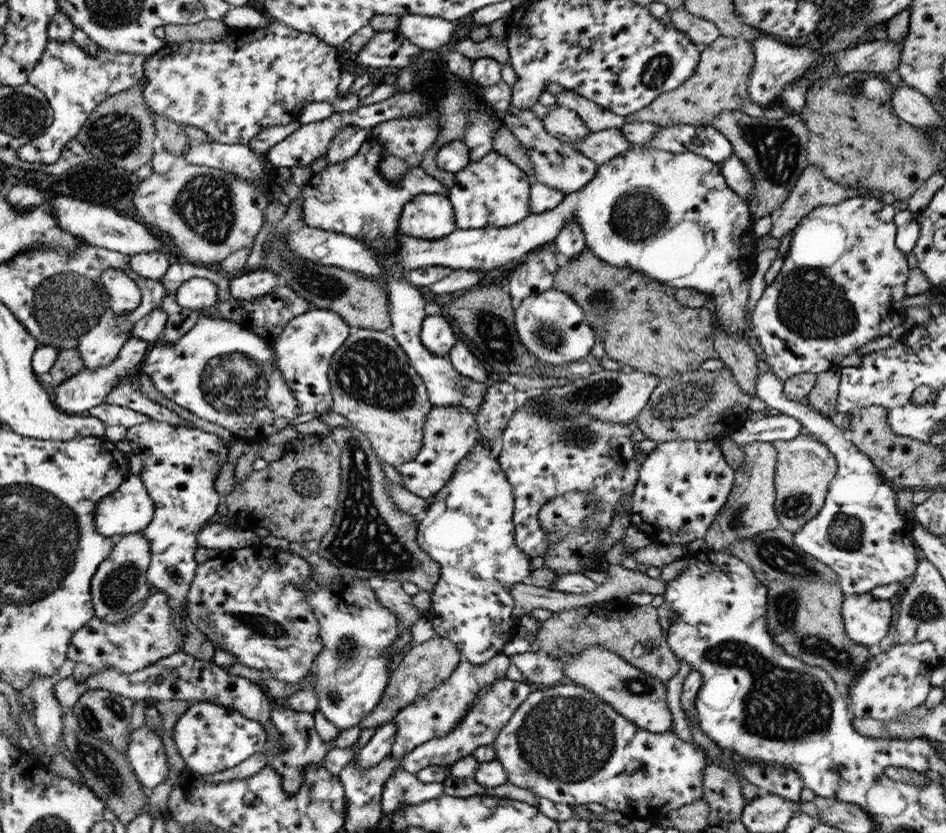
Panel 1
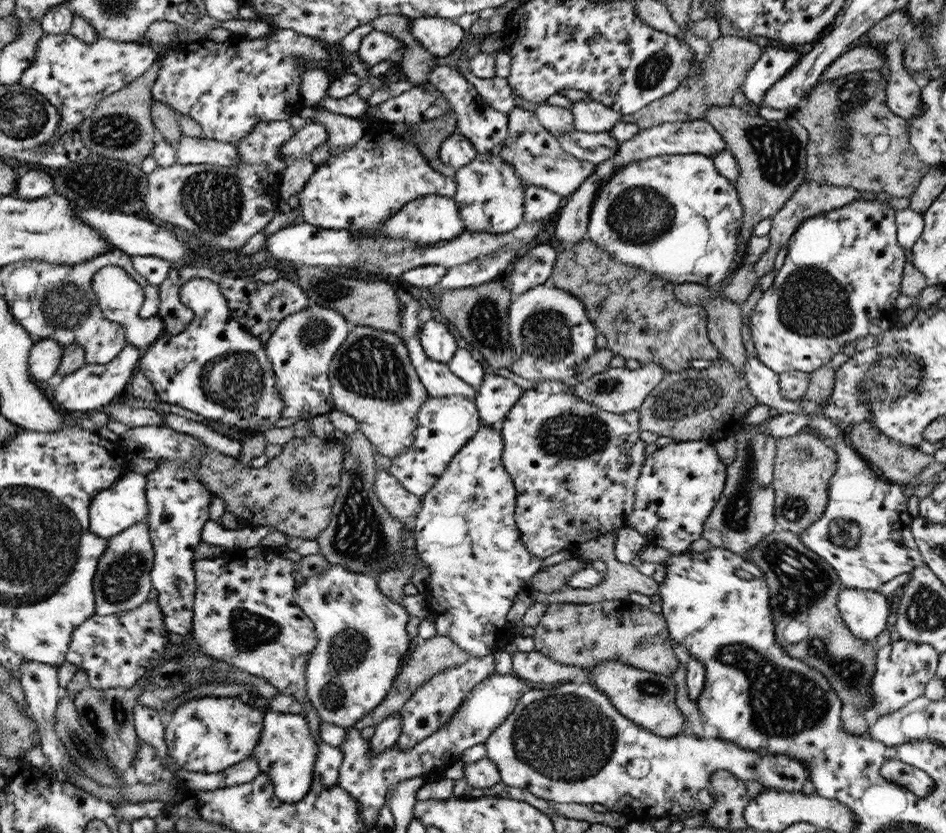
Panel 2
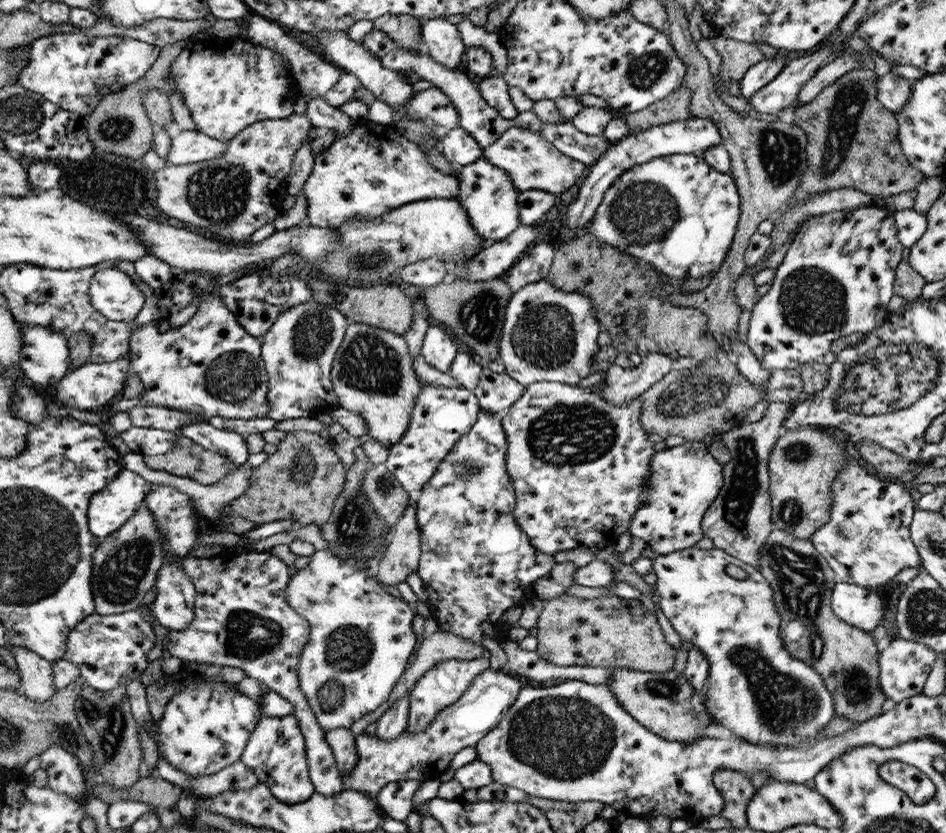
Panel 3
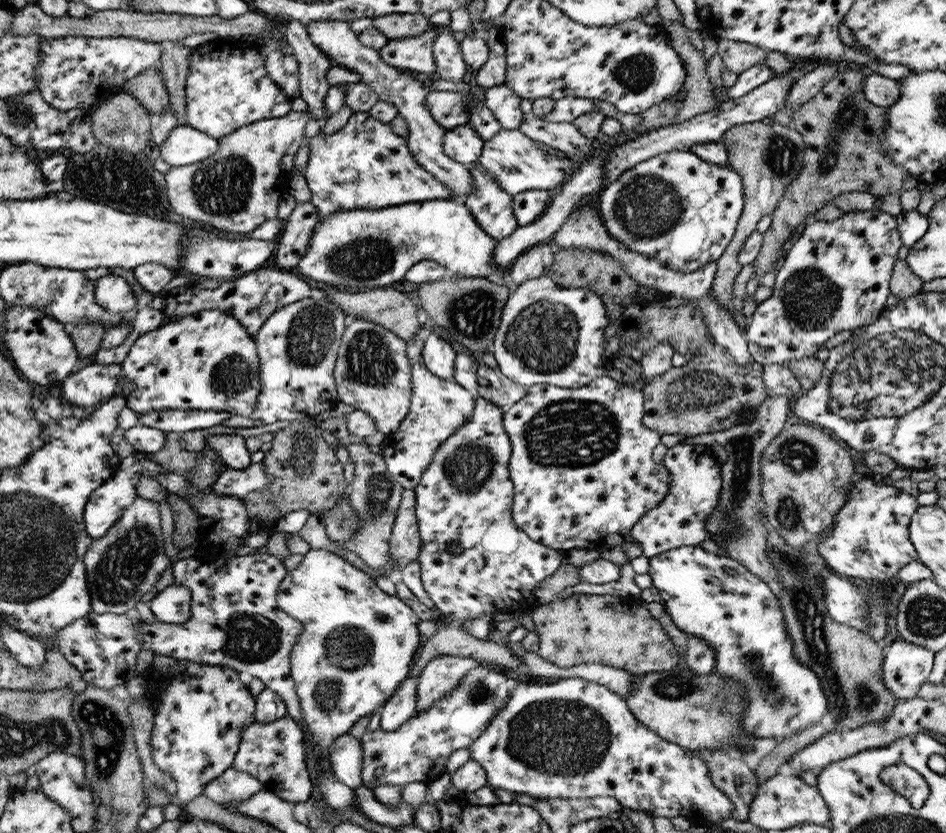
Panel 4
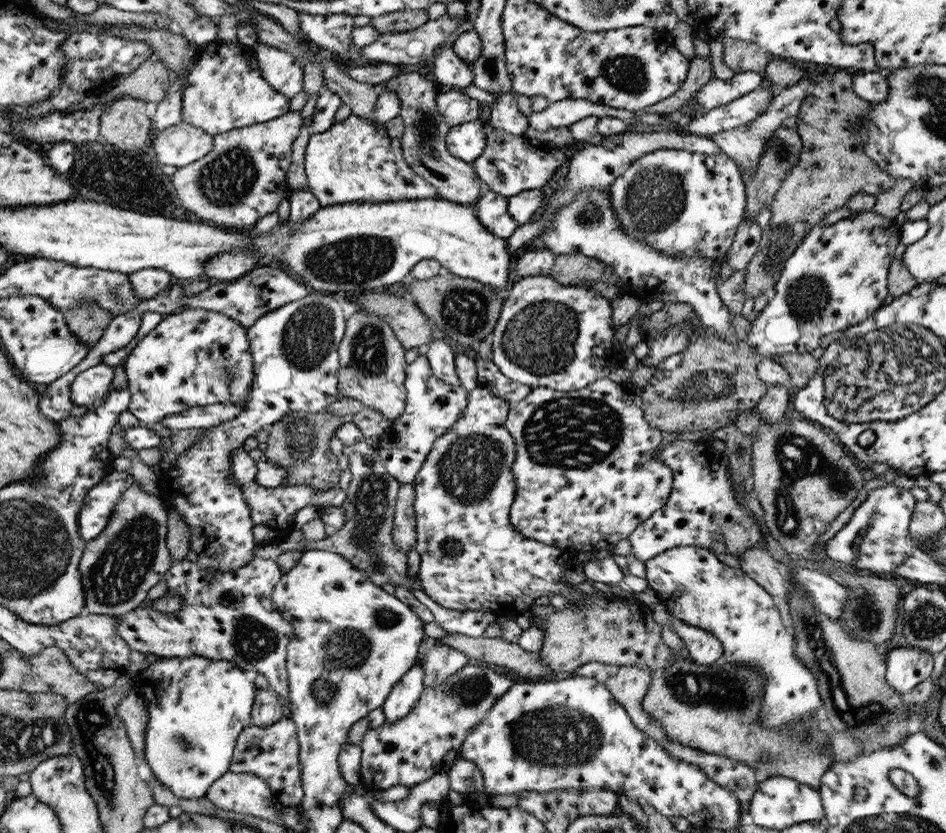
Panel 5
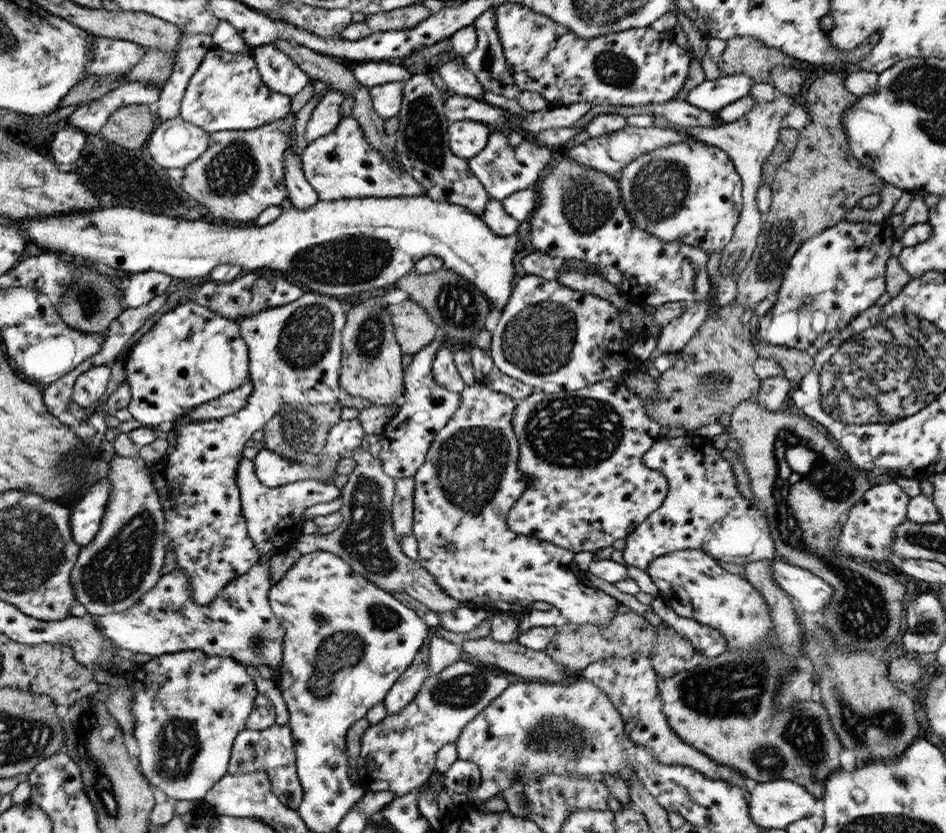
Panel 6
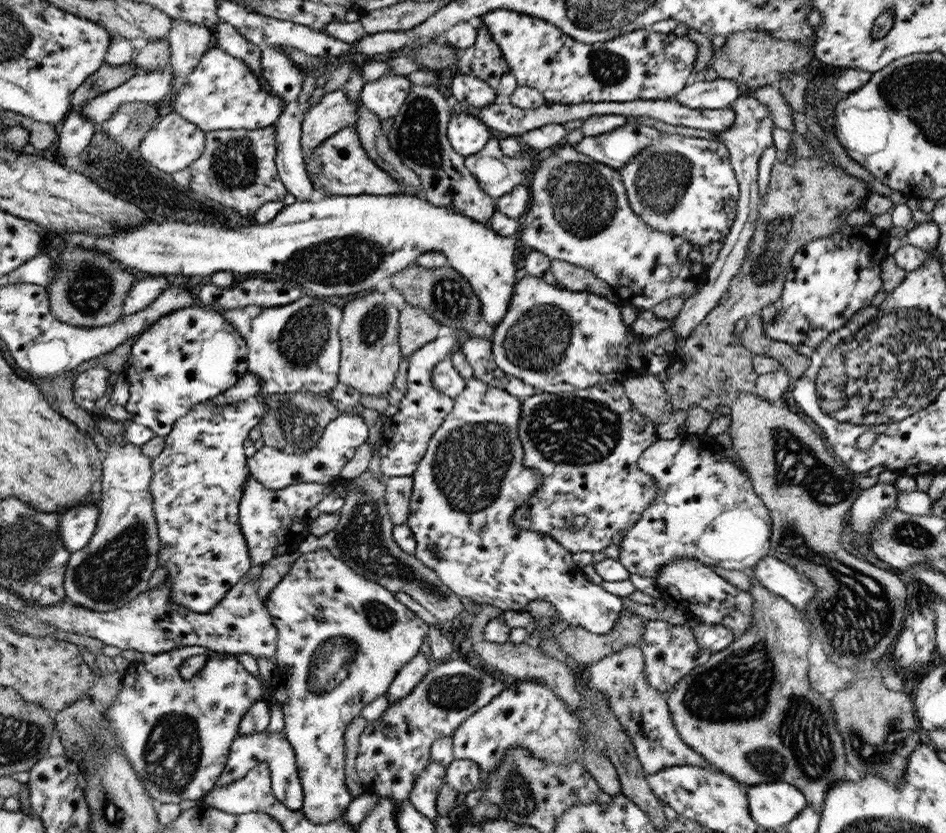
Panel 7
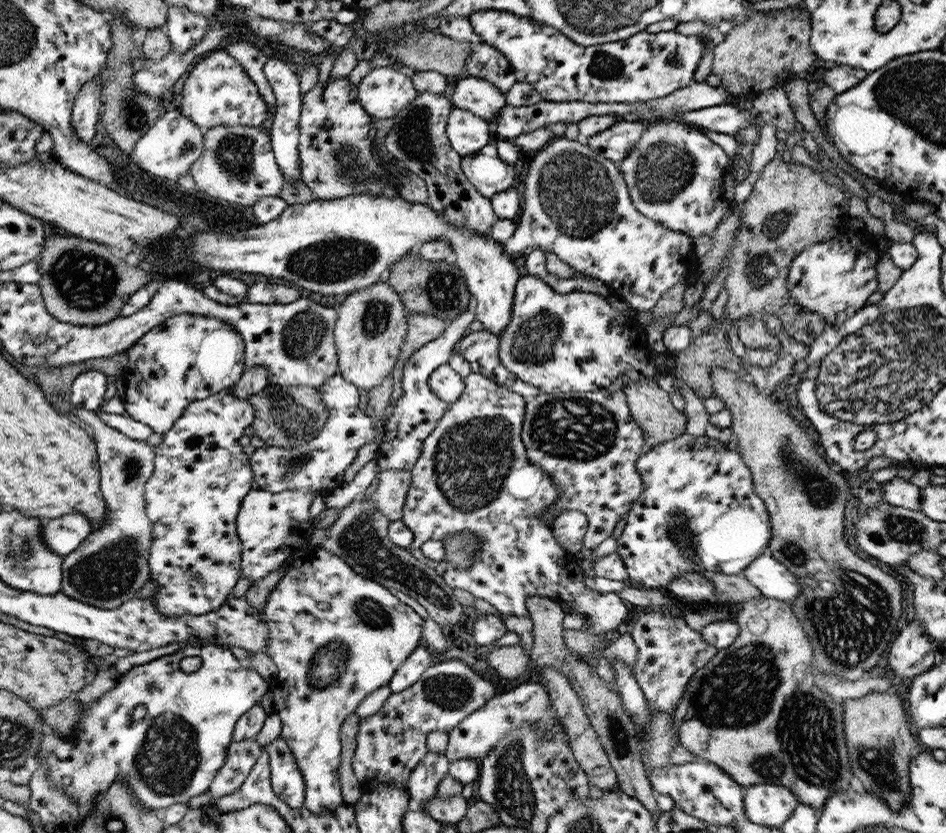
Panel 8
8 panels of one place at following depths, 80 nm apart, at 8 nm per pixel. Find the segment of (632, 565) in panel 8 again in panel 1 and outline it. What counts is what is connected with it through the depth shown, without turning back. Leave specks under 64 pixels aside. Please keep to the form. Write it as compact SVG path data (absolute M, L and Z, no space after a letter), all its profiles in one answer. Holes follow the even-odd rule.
M668 441L660 443L639 467L631 503L631 526L644 532L652 543L688 544L705 536L734 486L735 470L726 462L716 441Z

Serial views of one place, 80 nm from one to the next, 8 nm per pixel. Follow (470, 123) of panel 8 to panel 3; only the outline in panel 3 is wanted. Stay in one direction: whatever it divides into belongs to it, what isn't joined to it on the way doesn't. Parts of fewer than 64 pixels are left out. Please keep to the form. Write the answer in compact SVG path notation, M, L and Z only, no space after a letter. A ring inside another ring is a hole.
M458 126L443 134L440 147L443 157L448 162L456 162L462 166L472 164L480 156L484 156L484 150L477 143L476 137Z

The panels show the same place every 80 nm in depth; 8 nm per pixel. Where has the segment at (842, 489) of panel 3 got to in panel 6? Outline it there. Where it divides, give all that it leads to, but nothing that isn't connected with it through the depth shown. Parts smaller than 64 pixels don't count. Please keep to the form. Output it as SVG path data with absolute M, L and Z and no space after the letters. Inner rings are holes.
M896 482L876 485L868 489L862 500L848 512L843 526L835 534L835 546L844 554L872 560L880 564L888 563L893 556L893 536L895 528L907 519L907 508L911 497Z

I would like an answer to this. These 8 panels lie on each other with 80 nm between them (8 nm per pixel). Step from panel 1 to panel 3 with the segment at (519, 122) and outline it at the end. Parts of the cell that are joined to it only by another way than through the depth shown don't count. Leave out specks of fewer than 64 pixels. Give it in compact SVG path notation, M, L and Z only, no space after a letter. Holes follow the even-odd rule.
M511 126L502 136L484 150L486 160L502 167L513 180L518 192L530 189L545 190L559 197L579 186L591 166L560 152L547 138L521 126Z

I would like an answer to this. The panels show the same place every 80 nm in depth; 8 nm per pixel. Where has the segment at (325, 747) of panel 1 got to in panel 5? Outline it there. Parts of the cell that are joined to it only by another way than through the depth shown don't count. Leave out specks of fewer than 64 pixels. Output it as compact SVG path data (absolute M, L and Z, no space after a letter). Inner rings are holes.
M282 717L278 722L264 728L250 725L237 738L229 772L249 773L262 778L270 788L274 800L282 806L298 807L304 799L299 748L297 726L291 718Z

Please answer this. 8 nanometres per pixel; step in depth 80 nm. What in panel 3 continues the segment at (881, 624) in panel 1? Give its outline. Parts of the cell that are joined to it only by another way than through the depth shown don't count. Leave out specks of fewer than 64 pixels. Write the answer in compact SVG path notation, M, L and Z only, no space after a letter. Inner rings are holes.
M839 580L831 599L836 616L858 630L872 634L882 623L884 601L876 590Z

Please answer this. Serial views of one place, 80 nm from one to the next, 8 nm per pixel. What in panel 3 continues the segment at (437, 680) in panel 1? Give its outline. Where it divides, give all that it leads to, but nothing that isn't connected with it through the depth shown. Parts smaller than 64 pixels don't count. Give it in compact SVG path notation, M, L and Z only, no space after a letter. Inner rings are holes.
M439 629L434 634L429 637L422 638L422 644L418 645L418 652L414 653L414 660L410 662L406 672L398 679L397 686L393 688L393 692L390 696L388 702L381 704L376 711L369 712L368 715L362 716L358 719L356 723L353 724L349 729L355 734L365 734L367 726L374 724L377 720L390 708L397 700L409 696L412 689L416 686L416 683L426 672L431 668L434 668L439 662L444 662L445 660L474 660L478 657L488 657L490 658L489 651L480 644L474 644L461 636L456 636L447 630Z

